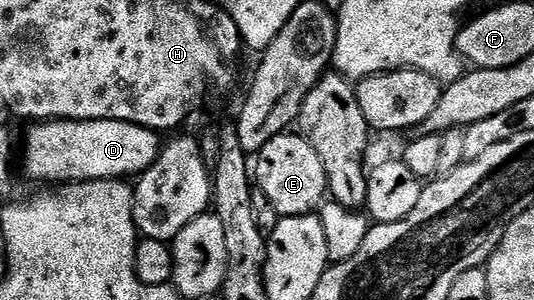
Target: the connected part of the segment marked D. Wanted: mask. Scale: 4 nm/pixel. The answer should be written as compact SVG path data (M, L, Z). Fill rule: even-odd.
M37 121L25 135L25 171L41 183L94 183L96 179L140 177L157 160L163 139L158 132L127 121Z

